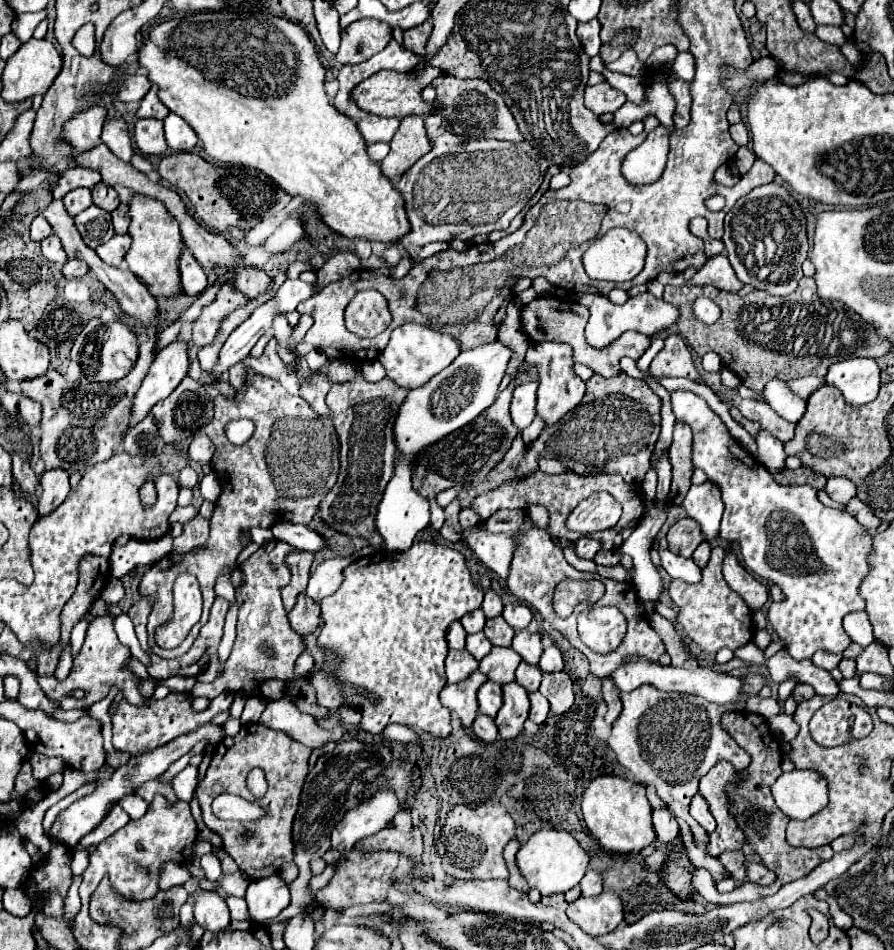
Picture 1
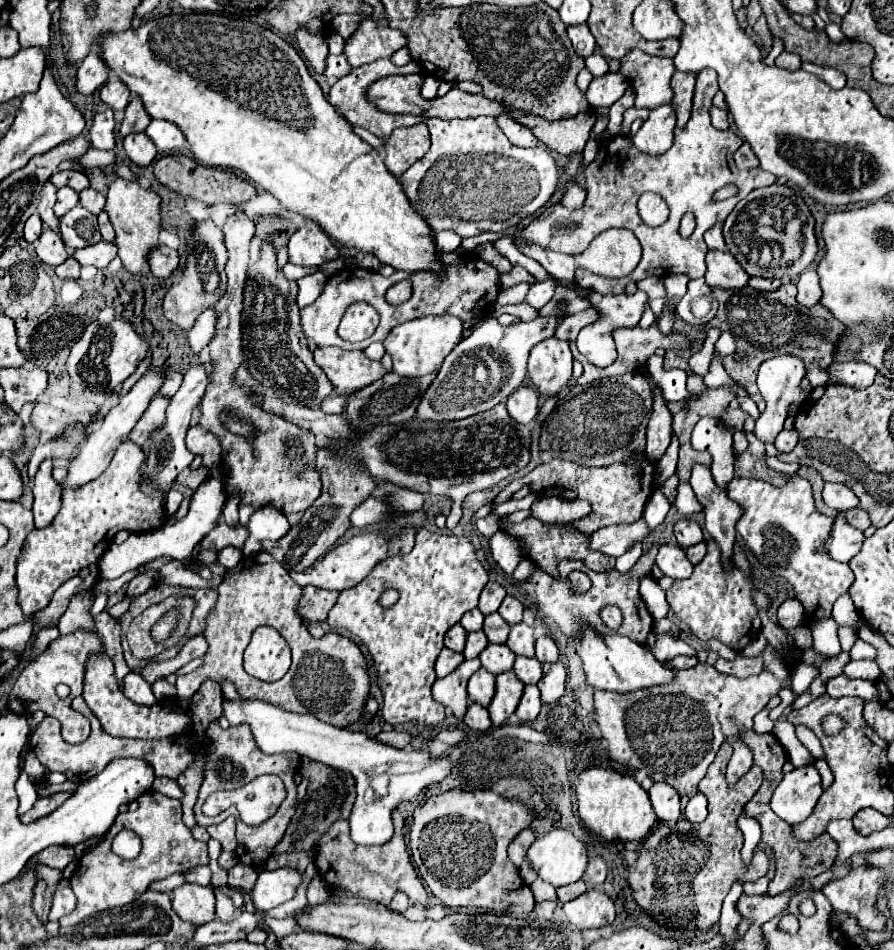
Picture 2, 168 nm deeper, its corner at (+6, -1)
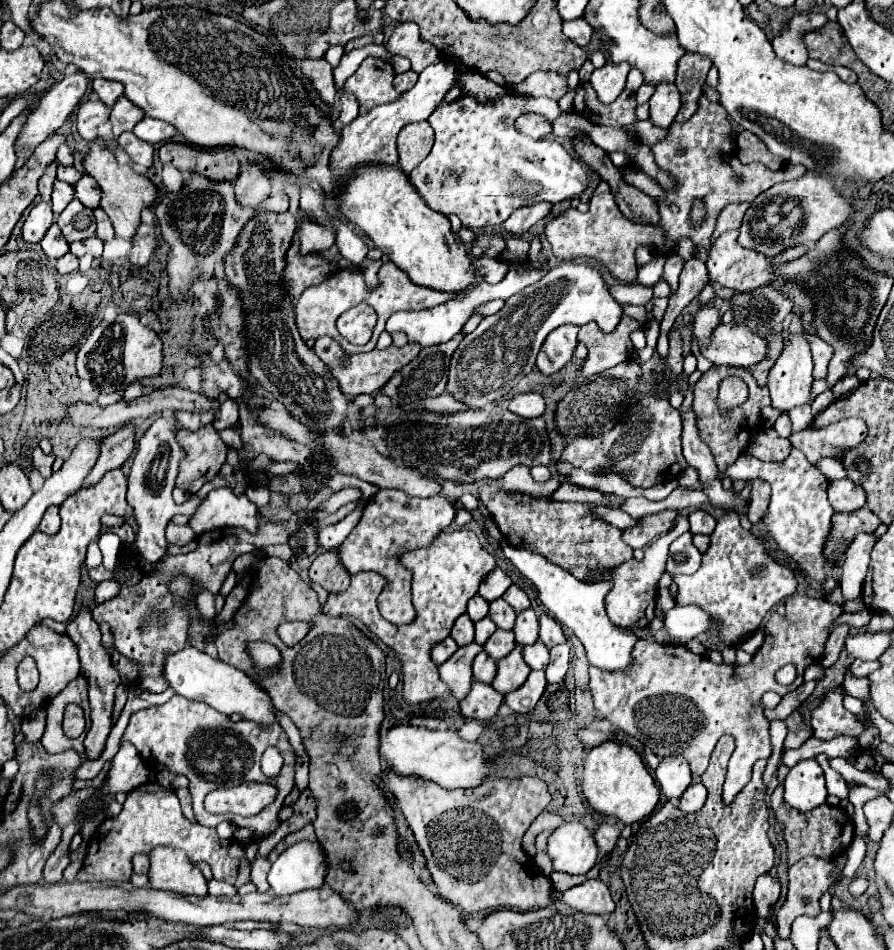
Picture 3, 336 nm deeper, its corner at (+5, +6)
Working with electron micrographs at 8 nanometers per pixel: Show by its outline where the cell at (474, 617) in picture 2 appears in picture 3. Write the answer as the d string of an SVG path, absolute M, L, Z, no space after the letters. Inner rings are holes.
M479 594L469 600L469 604L467 604L467 614L469 614L469 618L471 618L473 622L483 620L483 618L487 616L487 612L489 612L489 602L483 600Z

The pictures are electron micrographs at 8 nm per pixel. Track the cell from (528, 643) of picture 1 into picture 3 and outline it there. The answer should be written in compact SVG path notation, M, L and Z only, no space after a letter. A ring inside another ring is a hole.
M527 608L517 616L517 622L513 626L515 632L515 642L519 646L527 646L527 644L535 644L537 636L539 636L539 618L537 614Z

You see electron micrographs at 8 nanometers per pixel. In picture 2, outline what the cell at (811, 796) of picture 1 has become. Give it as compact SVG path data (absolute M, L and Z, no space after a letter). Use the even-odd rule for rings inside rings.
M800 767L784 775L772 795L772 811L790 825L802 823L814 811L822 795L822 783L816 767Z

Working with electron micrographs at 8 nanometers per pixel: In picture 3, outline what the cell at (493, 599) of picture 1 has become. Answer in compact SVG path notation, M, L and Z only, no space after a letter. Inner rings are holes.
M495 568L483 580L483 584L479 588L479 596L483 596L487 602L493 602L493 600L501 598L509 586L511 586L511 578L503 570Z

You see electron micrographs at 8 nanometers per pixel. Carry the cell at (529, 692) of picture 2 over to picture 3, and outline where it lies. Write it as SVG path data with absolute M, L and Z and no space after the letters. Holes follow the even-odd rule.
M541 670L539 672L531 672L527 682L521 688L517 688L515 692L509 692L505 696L505 704L509 708L513 708L515 712L519 712L519 714L527 714L539 702L541 694L545 690L545 684L547 684L545 682L545 674Z

